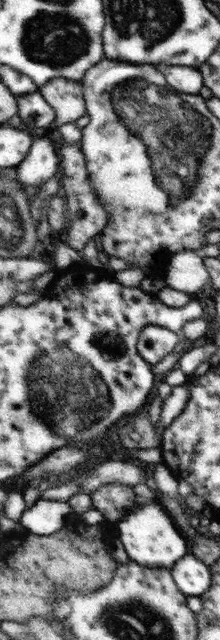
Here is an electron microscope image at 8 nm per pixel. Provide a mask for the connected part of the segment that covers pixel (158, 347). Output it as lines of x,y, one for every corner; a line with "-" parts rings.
148,325
146,332
142,332
142,340
138,340
137,352
142,352
142,356
146,356
146,360
150,360
150,365
154,366
172,352
179,338
179,334
166,328

